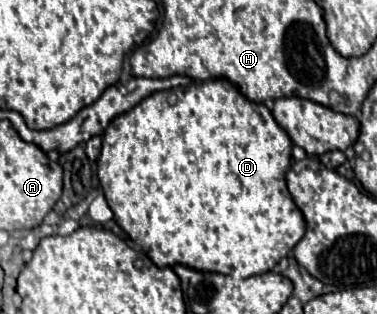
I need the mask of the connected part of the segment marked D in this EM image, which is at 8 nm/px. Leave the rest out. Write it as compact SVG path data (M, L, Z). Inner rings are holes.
M215 77L215 79L191 83L187 87L177 87L177 89L173 89L173 93L177 95L175 103L169 103L169 93L171 91L157 91L157 93L145 97L131 111L117 115L103 131L103 149L97 159L97 175L99 175L101 189L107 197L107 203L111 207L111 211L115 213L115 221L153 259L153 263L157 267L173 267L173 265L181 263L181 265L187 265L197 271L217 271L223 275L231 275L235 269L239 269L239 279L271 271L283 257L287 257L287 253L297 245L297 241L305 233L303 213L291 199L287 183L285 183L285 175L291 167L293 141L277 125L271 111L263 103L249 101L229 79Z

